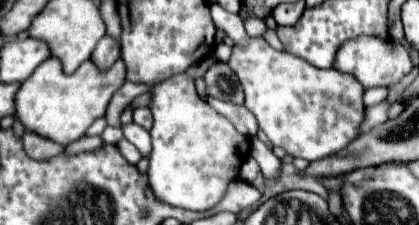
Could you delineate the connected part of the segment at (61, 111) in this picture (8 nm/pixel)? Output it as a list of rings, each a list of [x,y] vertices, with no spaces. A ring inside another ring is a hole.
[[[48,58],[16,92],[16,118],[28,132],[66,146],[84,136],[96,118],[104,116],[112,94],[124,84],[125,78],[126,67],[122,58],[118,58],[108,72],[96,70],[96,66],[86,60],[74,74],[64,74],[60,60]]]

